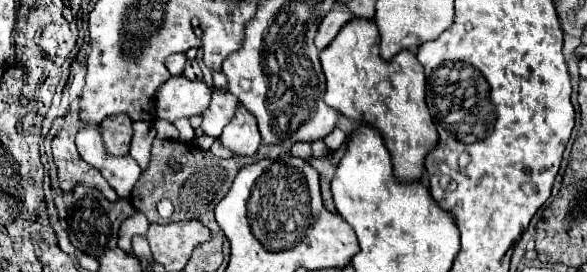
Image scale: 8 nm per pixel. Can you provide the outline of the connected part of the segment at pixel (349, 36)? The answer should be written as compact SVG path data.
M355 16L339 30L335 40L321 52L321 66L323 66L323 72L327 78L325 102L329 106L341 110L345 116L353 118L355 122L377 124L377 128L383 134L385 146L391 152L397 176L399 178L421 178L425 154L437 144L437 130L431 120L429 108L425 104L423 66L417 62L415 54L411 50L401 50L391 60L383 60L379 54L379 30L377 30L375 18Z

